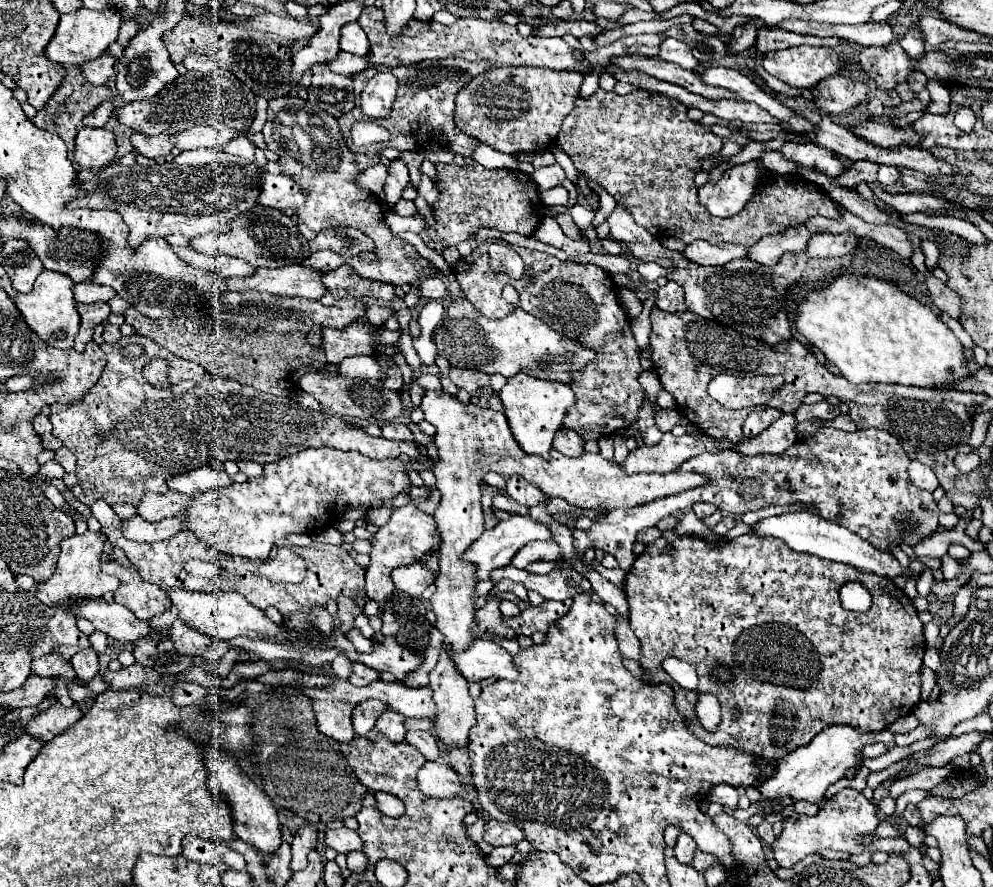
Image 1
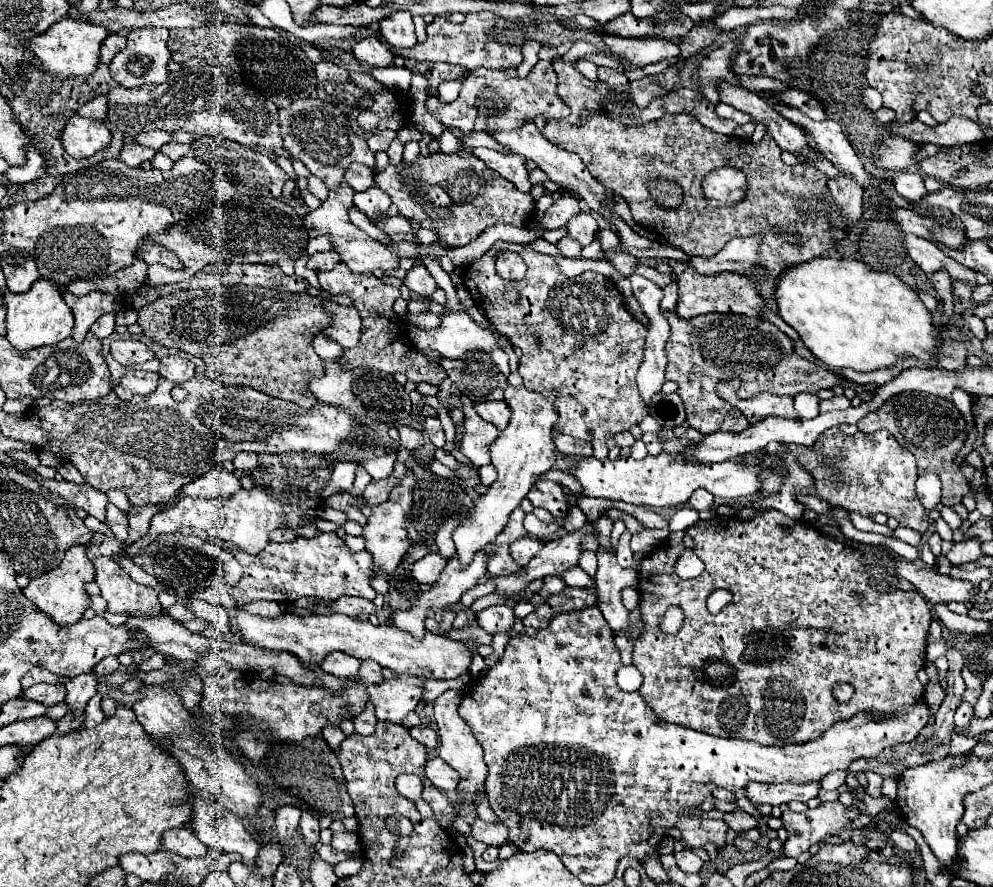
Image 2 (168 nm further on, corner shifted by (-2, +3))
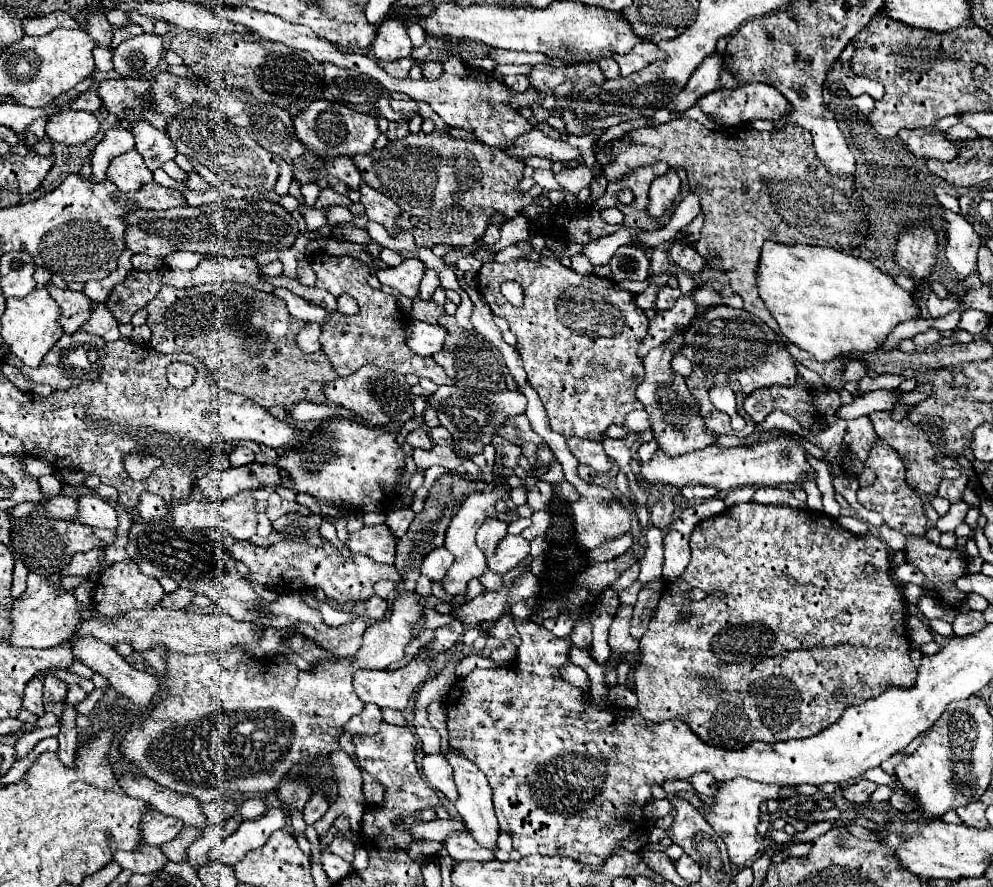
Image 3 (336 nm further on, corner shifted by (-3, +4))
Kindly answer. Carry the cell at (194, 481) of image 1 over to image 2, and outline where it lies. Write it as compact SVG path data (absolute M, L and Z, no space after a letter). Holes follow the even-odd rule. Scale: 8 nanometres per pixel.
M214 467L206 475L198 477L194 483L188 483L182 493L190 497L204 497L204 499L228 499L230 495L242 489L240 479L234 473L228 473L224 467Z

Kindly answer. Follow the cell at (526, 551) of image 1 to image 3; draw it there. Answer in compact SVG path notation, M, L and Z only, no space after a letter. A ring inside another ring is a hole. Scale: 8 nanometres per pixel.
M509 534L507 538L503 538L503 542L497 546L495 550L495 558L487 560L487 566L493 572L505 574L509 570L513 570L521 560L525 560L529 556L529 540L525 540L523 536L513 536Z

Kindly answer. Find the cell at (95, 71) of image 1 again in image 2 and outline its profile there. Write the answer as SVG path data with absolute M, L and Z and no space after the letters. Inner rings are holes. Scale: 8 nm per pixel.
M108 35L108 37L104 39L102 47L100 47L100 61L102 61L102 63L110 63L112 57L114 57L118 51L124 49L124 45L126 45L126 37L122 37L122 35Z

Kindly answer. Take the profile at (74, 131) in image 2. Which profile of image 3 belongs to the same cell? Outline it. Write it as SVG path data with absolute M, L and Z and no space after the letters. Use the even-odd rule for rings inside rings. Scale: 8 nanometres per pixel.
M65 110L47 122L45 134L53 142L75 146L91 140L99 132L99 128L101 128L101 122L97 116L89 112Z

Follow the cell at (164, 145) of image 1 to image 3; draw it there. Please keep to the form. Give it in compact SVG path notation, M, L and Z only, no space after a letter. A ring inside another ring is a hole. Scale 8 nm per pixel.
M137 150L125 152L111 160L107 168L107 178L123 192L141 190L147 182L153 182L153 172L145 166L143 156Z

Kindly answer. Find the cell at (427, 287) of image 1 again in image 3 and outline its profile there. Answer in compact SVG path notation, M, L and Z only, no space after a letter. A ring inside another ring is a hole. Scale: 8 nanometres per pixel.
M407 258L395 268L385 268L377 272L381 284L397 288L407 298L419 296L419 284L425 274L425 264L419 258Z

